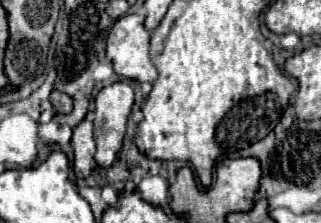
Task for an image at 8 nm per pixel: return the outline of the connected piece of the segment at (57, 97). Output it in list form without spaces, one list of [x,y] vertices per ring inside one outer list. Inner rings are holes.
[[[53,90],[53,94],[51,94],[51,104],[53,104],[57,114],[69,114],[73,110],[71,96],[67,96],[63,92],[57,92],[57,90]]]

